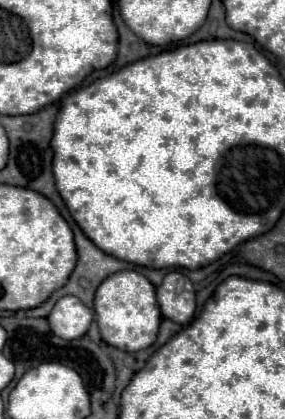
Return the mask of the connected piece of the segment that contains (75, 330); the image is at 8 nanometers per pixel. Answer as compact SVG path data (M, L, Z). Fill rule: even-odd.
M61 297L53 311L47 317L51 331L61 337L61 339L79 339L87 333L91 321L93 321L93 313L89 307L85 307L77 297Z

